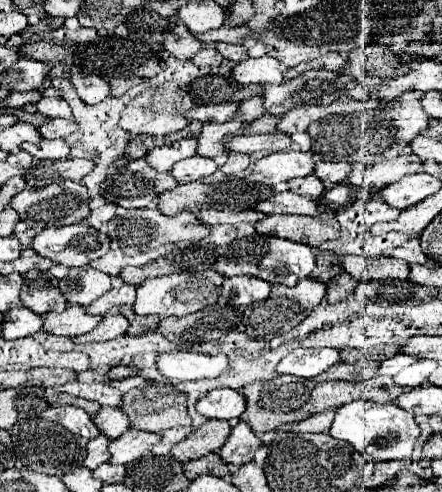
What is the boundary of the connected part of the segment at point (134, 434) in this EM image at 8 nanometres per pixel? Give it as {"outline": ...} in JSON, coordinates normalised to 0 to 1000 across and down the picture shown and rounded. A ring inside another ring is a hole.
{"outline":[[[296,870],[278,886],[251,894],[251,902],[247,902],[251,939],[256,943],[296,943],[301,935],[314,935],[324,927],[324,919],[333,919],[342,907],[351,907],[360,898],[364,898],[360,882]]]}

